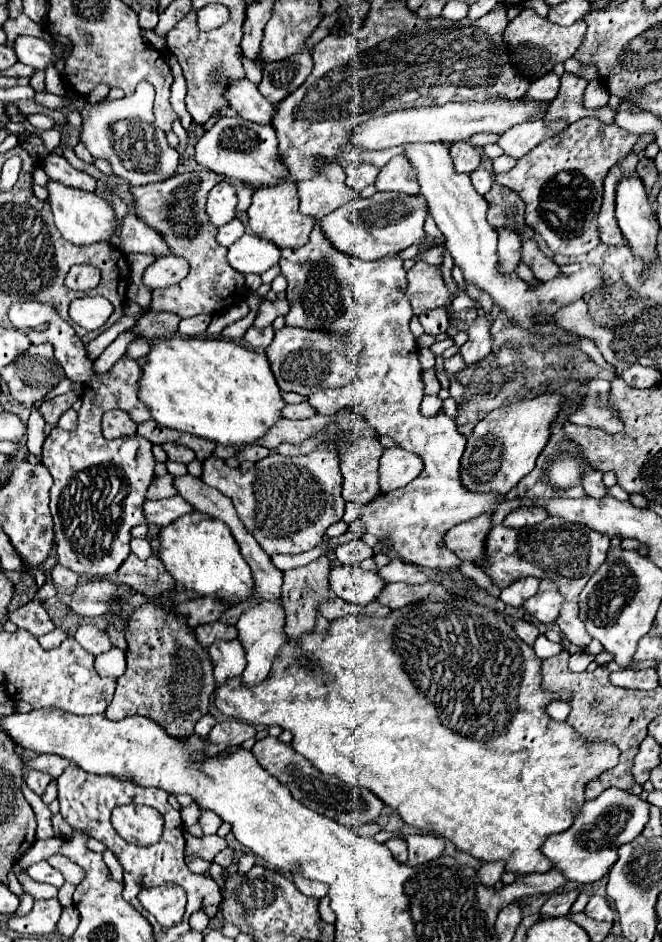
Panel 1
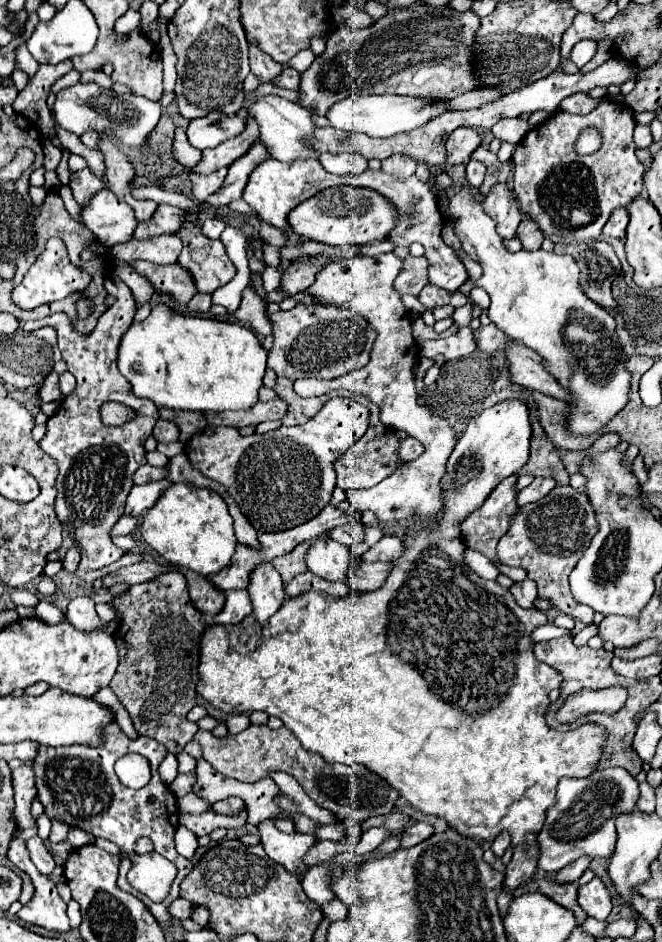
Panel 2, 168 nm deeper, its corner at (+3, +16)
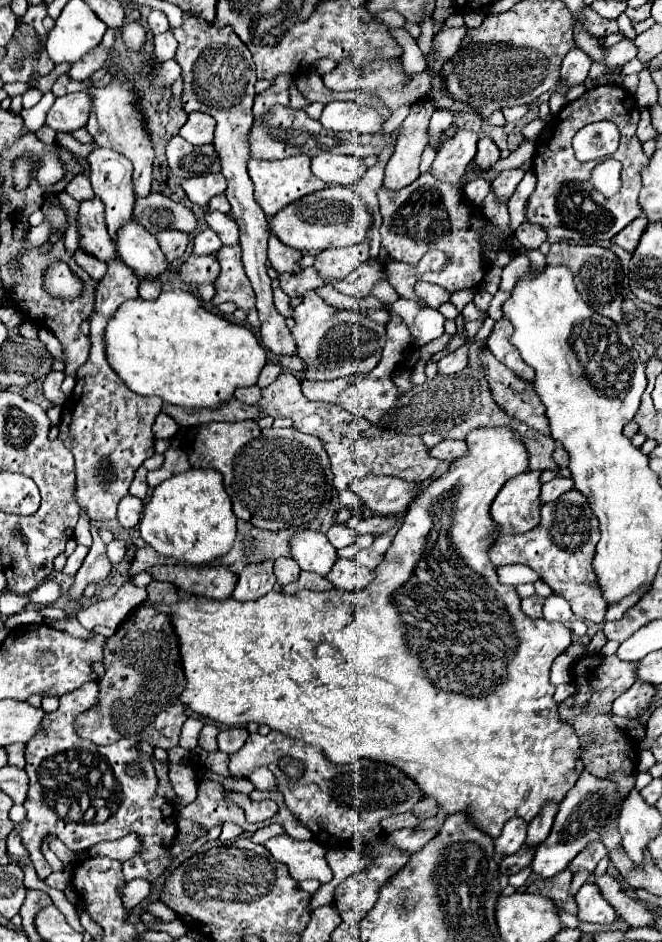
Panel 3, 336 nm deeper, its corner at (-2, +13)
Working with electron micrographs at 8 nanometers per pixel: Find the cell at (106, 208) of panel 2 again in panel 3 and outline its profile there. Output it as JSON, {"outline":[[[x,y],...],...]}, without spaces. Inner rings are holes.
{"outline":[[[135,221],[127,223],[127,227],[123,227],[119,233],[117,253],[139,279],[161,277],[171,271],[171,265],[159,249],[157,239],[149,231],[143,231],[143,227],[139,227]]]}

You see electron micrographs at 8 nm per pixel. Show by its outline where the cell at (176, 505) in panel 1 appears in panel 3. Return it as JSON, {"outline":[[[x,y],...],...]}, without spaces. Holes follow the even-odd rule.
{"outline":[[[131,495],[121,499],[119,501],[119,509],[117,509],[117,519],[119,519],[121,527],[125,527],[125,529],[135,527],[139,523],[141,509],[143,509],[143,501],[141,499],[135,499]]]}

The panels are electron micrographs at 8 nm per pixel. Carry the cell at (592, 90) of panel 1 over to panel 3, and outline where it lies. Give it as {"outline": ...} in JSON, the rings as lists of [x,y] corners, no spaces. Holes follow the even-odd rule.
{"outline":[[[437,109],[437,111],[433,113],[433,117],[431,117],[431,123],[429,123],[429,131],[433,133],[431,137],[441,139],[441,137],[443,137],[441,133],[445,133],[447,127],[451,127],[451,123],[453,123],[453,113]]]}

